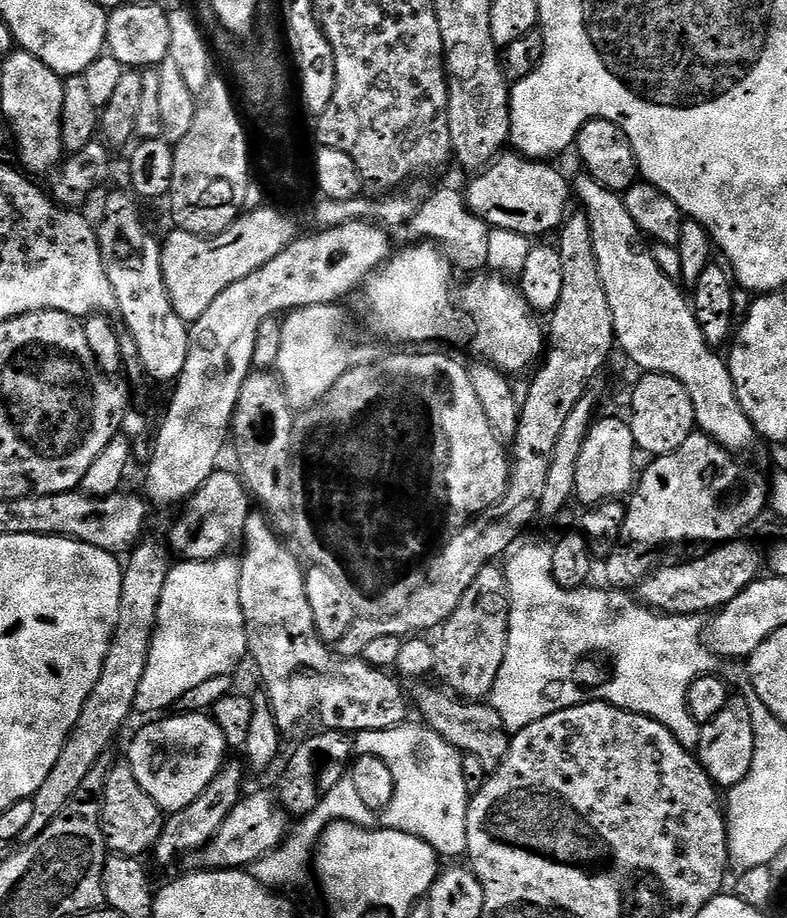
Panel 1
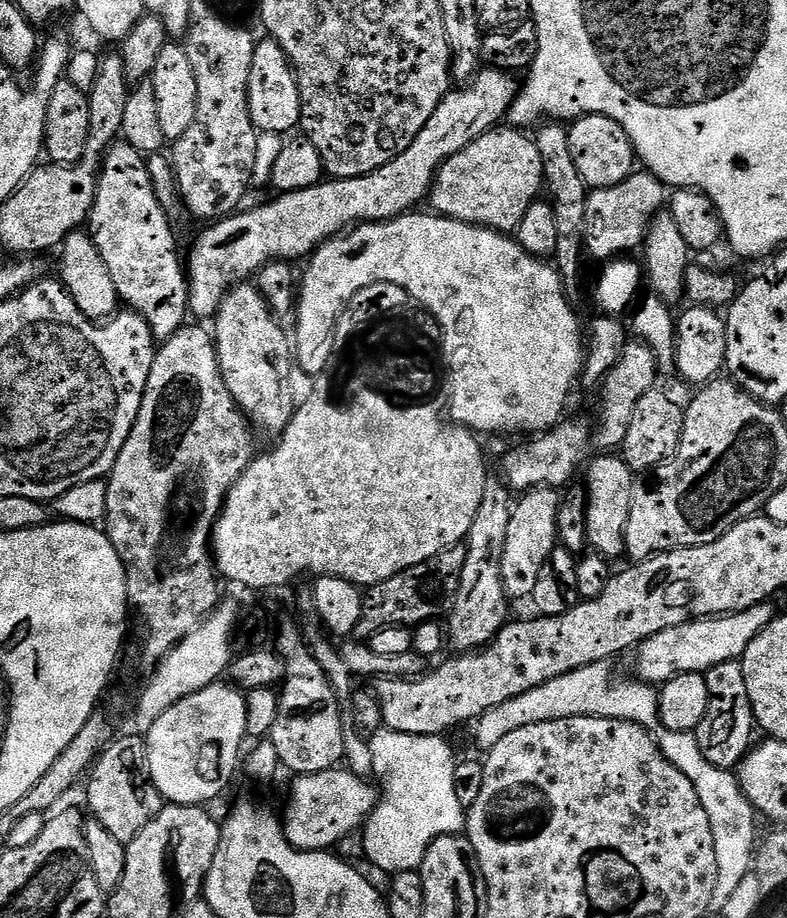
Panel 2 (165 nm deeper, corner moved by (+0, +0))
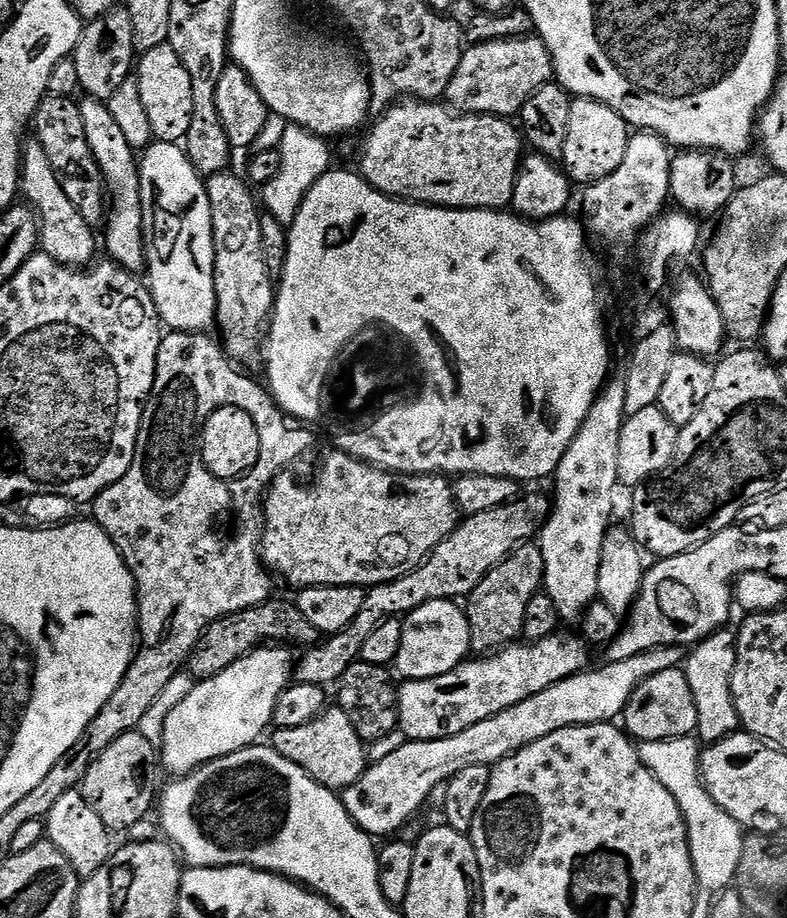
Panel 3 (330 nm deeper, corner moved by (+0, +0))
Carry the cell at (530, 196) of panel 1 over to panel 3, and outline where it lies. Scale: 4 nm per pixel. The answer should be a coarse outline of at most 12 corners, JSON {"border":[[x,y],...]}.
{"border":[[405,98],[369,130],[359,175],[438,208],[511,205],[511,119]]}

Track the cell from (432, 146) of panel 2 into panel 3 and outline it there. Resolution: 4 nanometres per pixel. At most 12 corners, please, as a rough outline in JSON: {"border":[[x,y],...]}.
{"border":[[535,34],[465,47],[446,100],[512,118],[553,76]]}

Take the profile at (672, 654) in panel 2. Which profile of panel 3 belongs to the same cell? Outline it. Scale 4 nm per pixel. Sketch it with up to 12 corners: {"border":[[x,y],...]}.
{"border":[[679,647],[585,670],[441,740],[408,740],[343,789],[391,837],[434,786],[579,724],[623,717]]}

